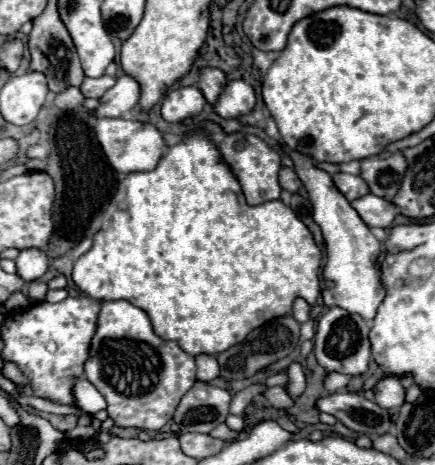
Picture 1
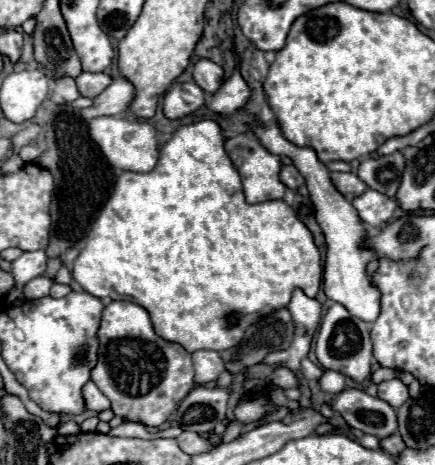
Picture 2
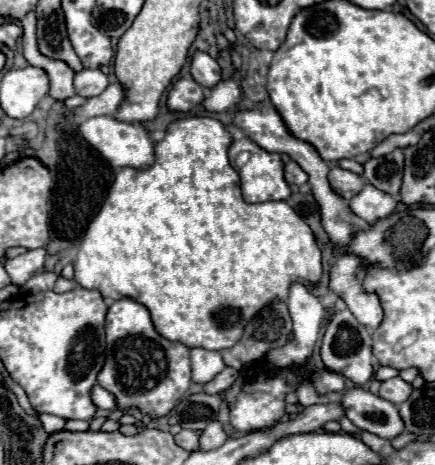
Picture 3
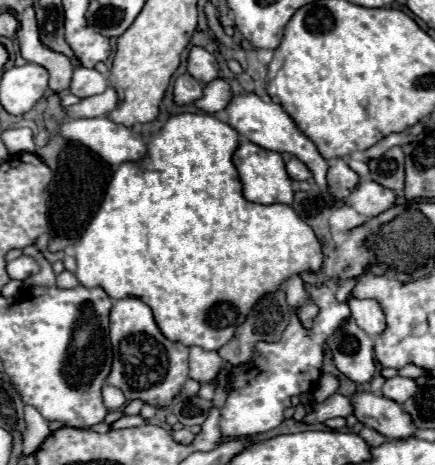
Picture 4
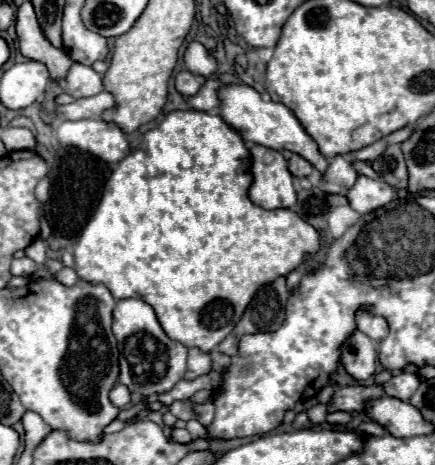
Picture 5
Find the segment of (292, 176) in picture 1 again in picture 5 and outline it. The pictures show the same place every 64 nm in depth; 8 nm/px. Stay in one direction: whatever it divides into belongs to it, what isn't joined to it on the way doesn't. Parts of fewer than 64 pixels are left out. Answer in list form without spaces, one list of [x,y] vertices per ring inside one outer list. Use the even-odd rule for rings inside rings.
[[[294,154],[294,156],[290,158],[290,162],[288,162],[288,170],[290,170],[290,174],[296,176],[296,178],[308,178],[308,176],[314,172],[312,164],[306,162],[306,160],[304,160],[302,156],[298,156],[298,154]]]

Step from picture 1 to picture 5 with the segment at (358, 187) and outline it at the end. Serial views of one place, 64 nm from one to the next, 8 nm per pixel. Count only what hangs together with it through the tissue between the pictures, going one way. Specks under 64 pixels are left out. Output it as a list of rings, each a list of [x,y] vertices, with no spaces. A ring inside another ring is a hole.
[[[336,156],[330,162],[326,174],[322,176],[322,190],[328,194],[346,196],[348,188],[352,188],[356,178],[358,178],[358,172],[352,168],[352,164],[344,156]]]

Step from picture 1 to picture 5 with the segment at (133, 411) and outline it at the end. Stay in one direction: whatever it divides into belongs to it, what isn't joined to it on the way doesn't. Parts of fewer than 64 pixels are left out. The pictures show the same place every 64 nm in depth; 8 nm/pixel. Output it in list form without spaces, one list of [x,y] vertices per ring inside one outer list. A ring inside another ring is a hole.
[[[140,298],[118,300],[114,308],[112,332],[120,348],[120,384],[124,384],[132,394],[152,396],[170,392],[186,374],[188,348],[180,342],[170,340],[156,320],[150,304]]]

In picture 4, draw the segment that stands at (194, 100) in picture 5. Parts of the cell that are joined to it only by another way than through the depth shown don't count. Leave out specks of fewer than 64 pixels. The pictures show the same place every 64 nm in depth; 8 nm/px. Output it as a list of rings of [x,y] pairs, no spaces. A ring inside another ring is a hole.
[[[218,78],[218,80],[212,80],[212,82],[204,88],[204,96],[196,102],[196,106],[198,106],[200,110],[204,110],[204,112],[214,114],[214,112],[224,110],[224,108],[230,104],[232,96],[234,96],[234,94],[232,94],[230,84],[228,84],[226,80],[222,80],[222,78]]]

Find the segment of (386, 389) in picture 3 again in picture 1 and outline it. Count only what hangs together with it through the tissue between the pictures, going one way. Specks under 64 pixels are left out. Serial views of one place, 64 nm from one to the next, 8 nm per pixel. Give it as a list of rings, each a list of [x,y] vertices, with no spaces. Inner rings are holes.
[[[386,376],[374,386],[376,404],[380,404],[386,410],[398,410],[404,404],[404,388],[400,384],[400,378]]]

